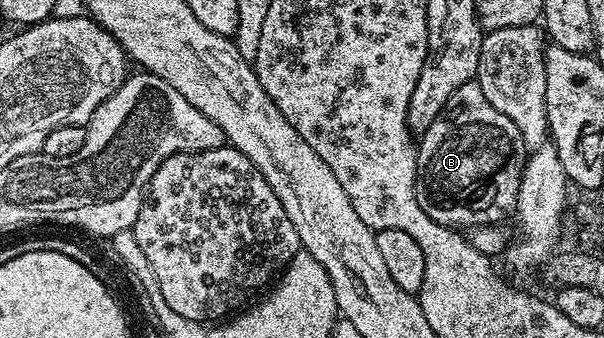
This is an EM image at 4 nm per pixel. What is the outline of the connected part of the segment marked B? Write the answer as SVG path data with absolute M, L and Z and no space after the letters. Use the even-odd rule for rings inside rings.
M477 81L460 85L448 105L421 135L418 172L414 178L420 209L445 227L473 229L498 225L505 215L513 216L528 152L524 137L504 113L492 109Z

